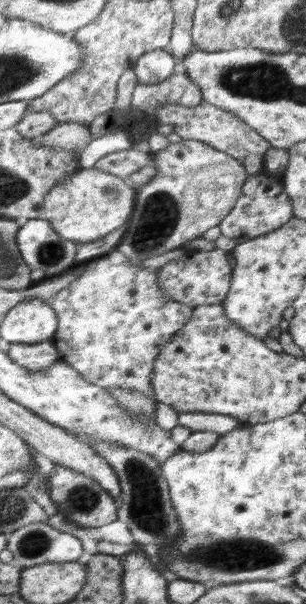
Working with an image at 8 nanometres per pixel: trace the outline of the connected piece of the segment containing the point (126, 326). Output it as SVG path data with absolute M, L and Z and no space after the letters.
M100 259L49 300L58 320L58 329L51 341L59 357L88 383L104 389L123 387L155 399L151 384L154 362L162 348L182 330L193 310L191 306L168 299L156 281L156 273L135 264L112 264L109 259Z

